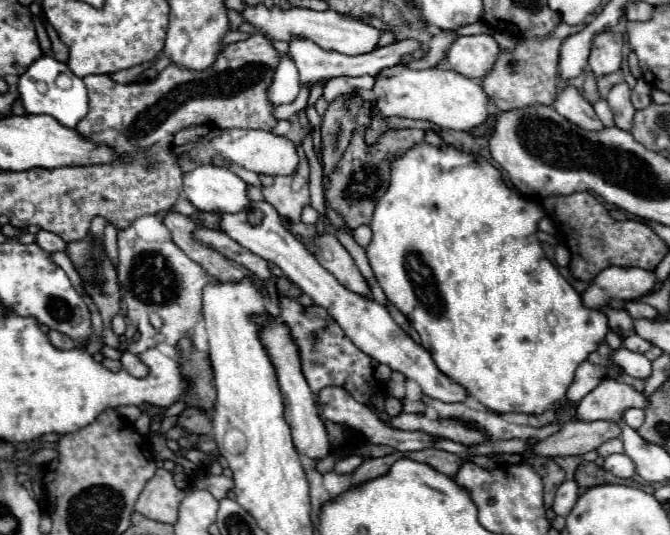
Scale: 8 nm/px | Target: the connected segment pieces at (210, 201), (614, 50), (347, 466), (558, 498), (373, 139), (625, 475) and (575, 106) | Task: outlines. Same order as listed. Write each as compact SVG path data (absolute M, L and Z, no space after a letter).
M197 165L191 173L183 173L183 191L201 211L241 213L251 205L247 183L227 167Z
M599 33L595 37L591 55L589 55L589 67L593 75L605 77L609 73L615 73L623 63L623 35L619 33Z
M355 453L337 457L337 461L335 461L335 473L339 473L339 475L351 475L363 461L365 459L361 455L355 455Z
M565 481L555 493L555 503L553 503L555 515L563 515L563 517L569 515L569 511L577 503L577 497L579 497L577 483L575 481Z
M373 115L371 121L369 121L369 125L367 125L365 131L363 131L363 141L365 141L367 145L375 145L375 143L379 141L379 137L383 137L387 131L391 131L389 123L387 123L383 117Z
M609 455L605 459L605 465L603 465L605 471L613 473L615 477L619 479L629 479L633 473L635 473L635 465L631 463L631 459L627 459L627 455Z
M567 85L557 93L553 101L553 109L579 127L587 127L589 131L603 129L603 123L597 119L591 103L573 85Z

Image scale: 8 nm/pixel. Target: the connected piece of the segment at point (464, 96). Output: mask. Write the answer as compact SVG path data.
M405 63L383 69L375 75L373 95L377 113L383 117L409 117L435 123L441 129L469 131L487 119L487 95L479 87L477 79L465 77L451 69L411 69Z

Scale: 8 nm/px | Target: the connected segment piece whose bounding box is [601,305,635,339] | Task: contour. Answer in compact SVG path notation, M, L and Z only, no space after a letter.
M603 305L601 307L601 311L607 315L607 319L609 319L609 327L619 335L619 337L629 337L629 335L633 335L635 331L633 331L633 319L629 317L629 313L627 311L615 311L615 309L611 309L609 305Z

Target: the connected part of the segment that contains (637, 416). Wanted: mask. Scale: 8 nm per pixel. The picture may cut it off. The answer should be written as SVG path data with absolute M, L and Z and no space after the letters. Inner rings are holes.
M627 409L625 415L623 415L623 421L625 421L629 427L633 427L633 429L639 429L641 423L643 423L643 419L645 419L643 409Z

